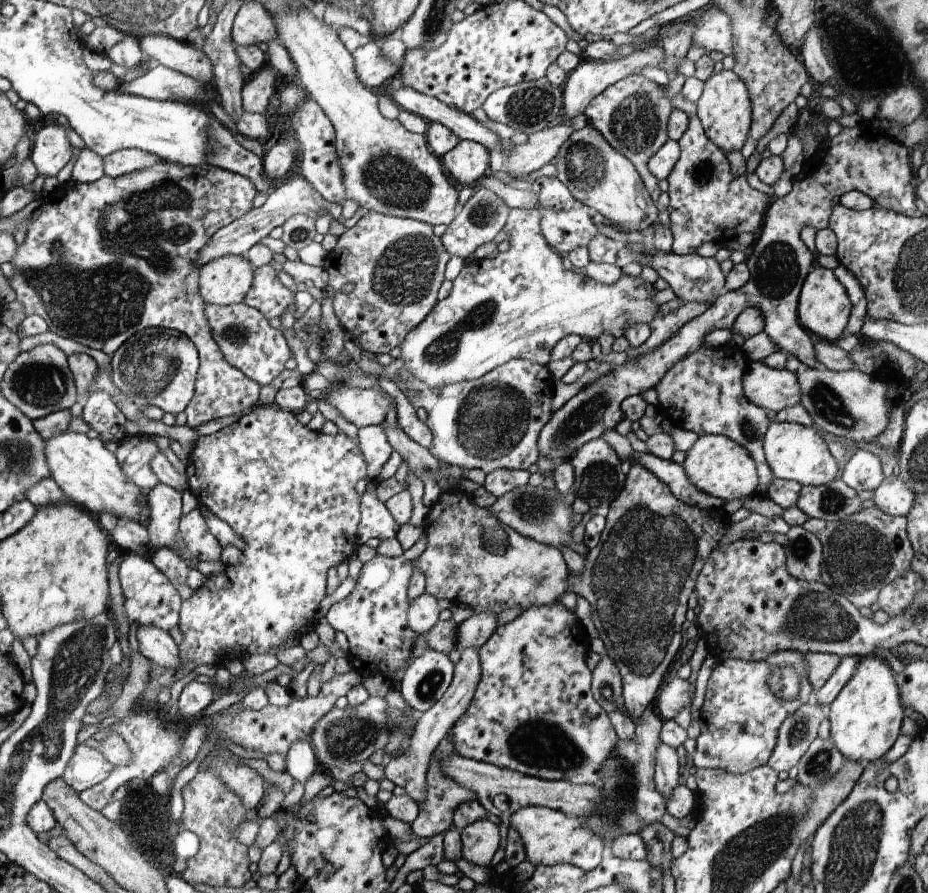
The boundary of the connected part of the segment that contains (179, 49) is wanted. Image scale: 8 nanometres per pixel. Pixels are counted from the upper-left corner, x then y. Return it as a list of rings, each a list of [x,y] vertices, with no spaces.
[[[154,34],[140,36],[138,46],[144,56],[158,60],[160,65],[194,76],[202,82],[212,82],[212,66],[206,53],[187,41]]]

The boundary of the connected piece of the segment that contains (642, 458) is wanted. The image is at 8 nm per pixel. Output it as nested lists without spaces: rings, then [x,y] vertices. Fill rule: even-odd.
[[[632,452],[629,455],[630,466],[637,463],[646,471],[652,472],[663,484],[669,486],[670,491],[680,501],[690,506],[702,509],[723,508],[726,502],[718,496],[710,496],[700,492],[688,482],[681,464],[673,463],[671,460],[660,459],[651,453]]]

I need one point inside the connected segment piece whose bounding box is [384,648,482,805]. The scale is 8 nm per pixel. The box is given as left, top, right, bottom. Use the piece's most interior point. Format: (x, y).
(408, 771)

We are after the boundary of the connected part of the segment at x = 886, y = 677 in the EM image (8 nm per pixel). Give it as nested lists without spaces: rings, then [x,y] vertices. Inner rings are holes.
[[[881,657],[861,658],[852,679],[830,704],[830,738],[845,759],[868,764],[884,758],[901,734],[905,710],[895,673]]]

